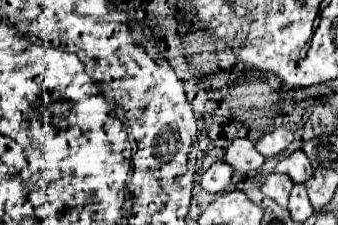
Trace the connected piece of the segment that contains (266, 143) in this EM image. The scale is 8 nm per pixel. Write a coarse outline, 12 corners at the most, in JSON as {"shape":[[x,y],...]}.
{"shape":[[274,128],[258,142],[260,154],[278,156],[284,154],[292,142],[288,128]]}

